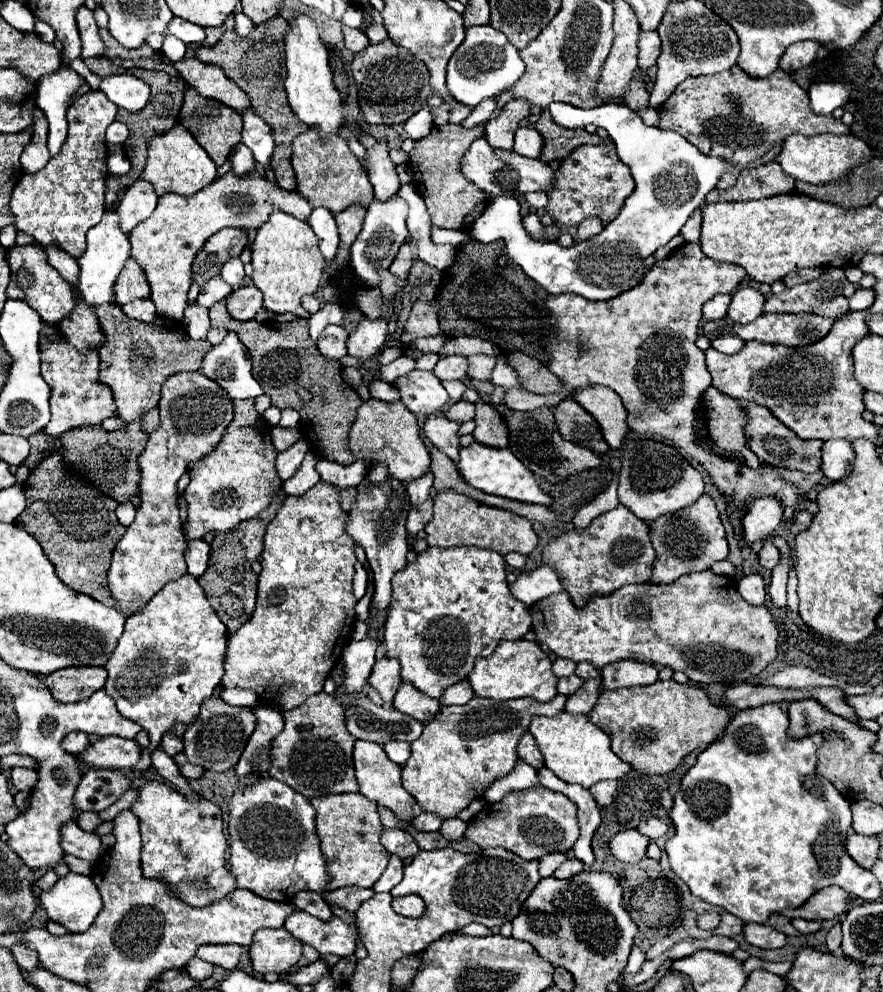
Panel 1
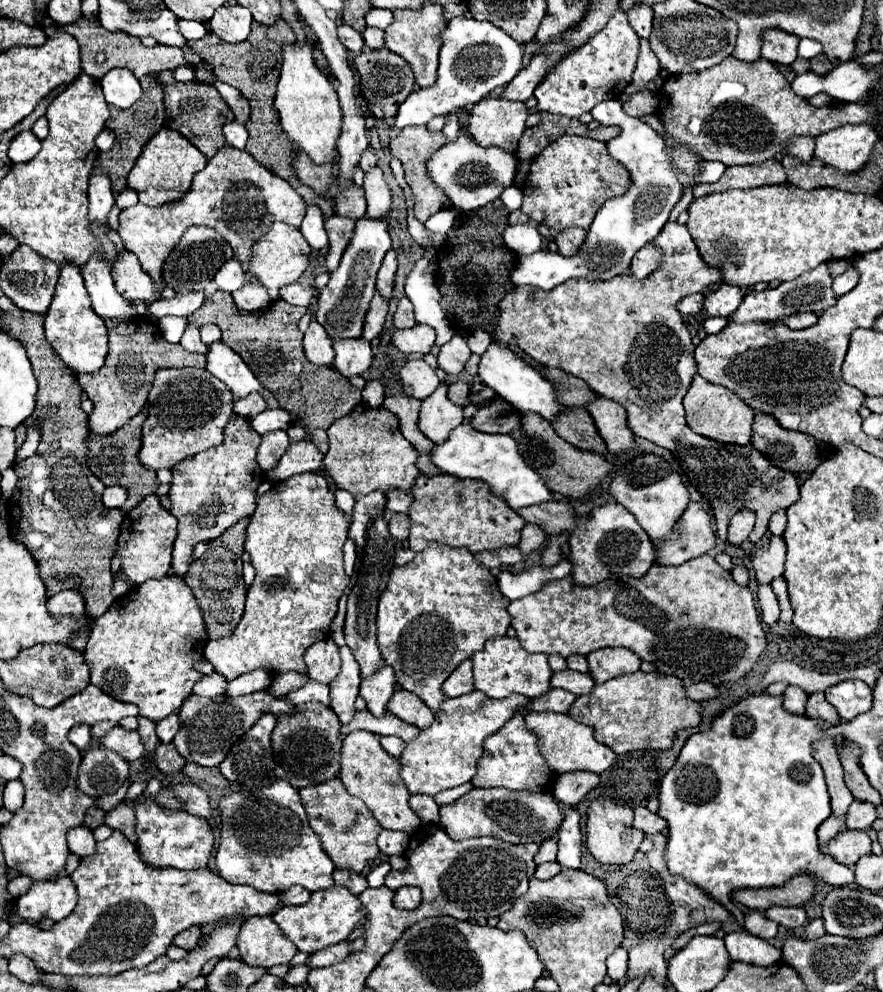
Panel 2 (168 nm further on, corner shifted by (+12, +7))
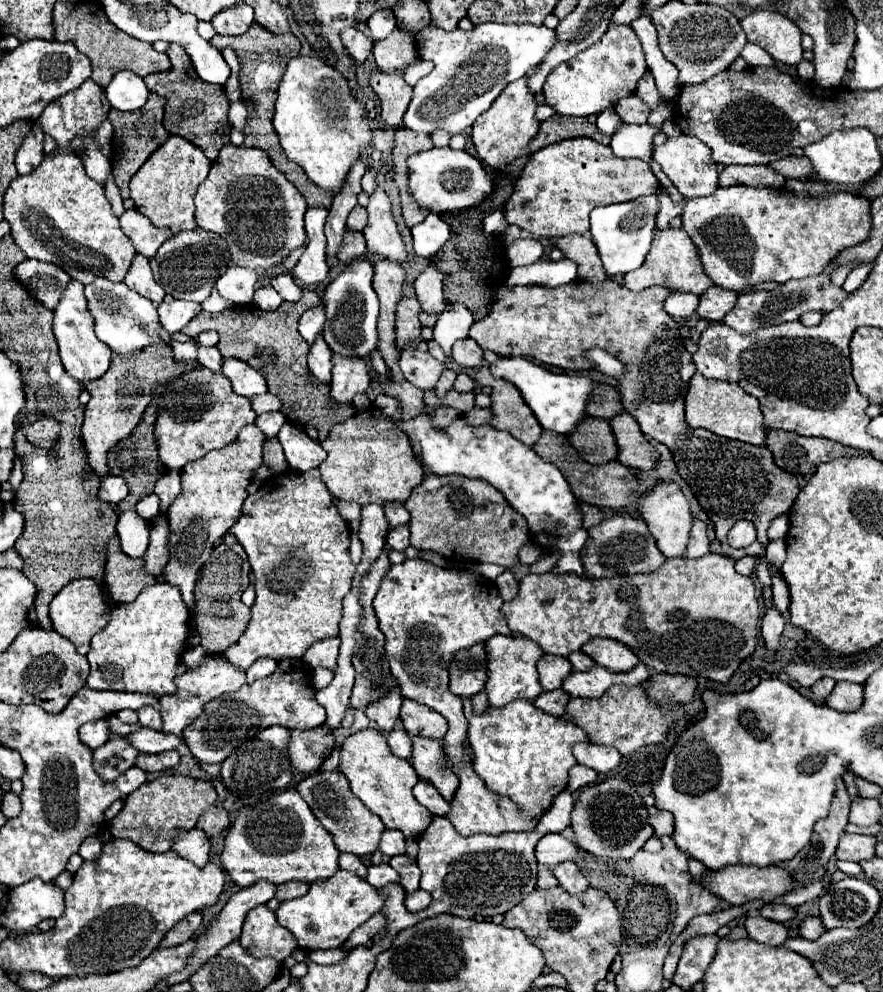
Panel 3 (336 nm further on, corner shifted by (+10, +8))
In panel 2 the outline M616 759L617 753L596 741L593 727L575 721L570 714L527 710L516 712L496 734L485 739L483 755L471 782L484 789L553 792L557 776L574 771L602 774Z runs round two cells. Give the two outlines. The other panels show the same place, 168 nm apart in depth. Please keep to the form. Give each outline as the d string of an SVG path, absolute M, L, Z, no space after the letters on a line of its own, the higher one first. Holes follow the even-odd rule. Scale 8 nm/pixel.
M527 710L524 714L526 728L535 733L539 753L556 777L574 771L602 774L611 768L617 759L617 753L596 741L593 727L575 721L568 713Z
M524 711L516 712L496 734L485 739L483 755L477 763L476 774L471 781L474 787L553 792L555 773L551 772L539 753L536 735L526 728L524 716Z

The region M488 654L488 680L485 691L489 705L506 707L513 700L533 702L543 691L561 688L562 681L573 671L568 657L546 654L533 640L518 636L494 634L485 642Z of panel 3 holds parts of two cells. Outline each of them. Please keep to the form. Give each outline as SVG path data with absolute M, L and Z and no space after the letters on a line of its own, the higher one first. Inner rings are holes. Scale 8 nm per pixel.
M494 634L485 643L488 654L488 680L485 691L489 705L506 707L518 699L533 702L543 692L536 669L536 663L544 654L539 644L521 635L503 636L503 634Z
M544 653L536 663L539 683L543 691L561 688L562 681L573 671L568 657Z

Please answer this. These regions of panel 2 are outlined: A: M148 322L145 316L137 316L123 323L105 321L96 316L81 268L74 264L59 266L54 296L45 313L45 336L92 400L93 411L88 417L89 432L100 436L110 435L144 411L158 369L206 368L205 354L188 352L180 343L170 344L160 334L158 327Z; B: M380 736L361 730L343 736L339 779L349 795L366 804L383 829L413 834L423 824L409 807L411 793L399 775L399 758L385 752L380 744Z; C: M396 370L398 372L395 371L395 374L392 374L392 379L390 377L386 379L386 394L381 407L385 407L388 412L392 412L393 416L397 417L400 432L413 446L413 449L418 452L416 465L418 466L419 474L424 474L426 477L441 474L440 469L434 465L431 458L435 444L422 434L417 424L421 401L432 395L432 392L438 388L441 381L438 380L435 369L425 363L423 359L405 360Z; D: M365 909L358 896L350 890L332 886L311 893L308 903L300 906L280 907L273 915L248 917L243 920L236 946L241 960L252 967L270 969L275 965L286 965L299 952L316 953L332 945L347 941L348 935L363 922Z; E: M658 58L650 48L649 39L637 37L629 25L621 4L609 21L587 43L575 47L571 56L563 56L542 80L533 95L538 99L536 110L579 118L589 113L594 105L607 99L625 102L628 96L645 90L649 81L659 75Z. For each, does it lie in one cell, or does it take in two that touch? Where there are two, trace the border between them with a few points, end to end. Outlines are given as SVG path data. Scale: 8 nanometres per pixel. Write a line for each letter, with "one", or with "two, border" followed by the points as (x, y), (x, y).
A: two, border (106, 321), (107, 350), (103, 363), (92, 372), (76, 375)
B: one
C: two, border (395, 373), (400, 388), (408, 396), (414, 397), (420, 402)
D: two, border (271, 915), (273, 922), (298, 951)
E: two, border (639, 38), (638, 54), (631, 79), (623, 89), (620, 98)

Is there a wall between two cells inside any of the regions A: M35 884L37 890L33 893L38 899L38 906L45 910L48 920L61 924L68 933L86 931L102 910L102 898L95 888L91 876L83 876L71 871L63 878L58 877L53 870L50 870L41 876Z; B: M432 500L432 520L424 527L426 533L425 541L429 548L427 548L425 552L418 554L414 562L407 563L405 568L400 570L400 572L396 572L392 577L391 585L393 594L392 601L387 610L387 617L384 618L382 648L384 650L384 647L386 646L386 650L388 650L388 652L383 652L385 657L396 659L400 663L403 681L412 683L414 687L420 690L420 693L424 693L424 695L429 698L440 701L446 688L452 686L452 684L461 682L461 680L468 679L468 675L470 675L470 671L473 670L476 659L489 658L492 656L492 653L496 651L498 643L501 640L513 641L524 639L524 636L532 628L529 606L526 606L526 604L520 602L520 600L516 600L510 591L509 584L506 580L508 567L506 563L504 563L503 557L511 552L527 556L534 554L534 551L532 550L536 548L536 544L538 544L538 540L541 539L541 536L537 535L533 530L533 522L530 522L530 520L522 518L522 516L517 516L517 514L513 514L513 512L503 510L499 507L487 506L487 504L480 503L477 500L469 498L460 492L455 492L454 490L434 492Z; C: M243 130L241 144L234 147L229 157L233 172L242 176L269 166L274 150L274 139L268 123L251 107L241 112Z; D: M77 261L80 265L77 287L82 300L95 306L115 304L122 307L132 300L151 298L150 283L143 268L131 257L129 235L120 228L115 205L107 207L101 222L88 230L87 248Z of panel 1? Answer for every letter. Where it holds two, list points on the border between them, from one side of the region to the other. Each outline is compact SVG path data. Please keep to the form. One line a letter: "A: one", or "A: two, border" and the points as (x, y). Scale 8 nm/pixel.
A: two, border (60, 877), (52, 887), (44, 890), (38, 898)
B: two, border (429, 547), (475, 546), (492, 549), (503, 556)
C: two, border (241, 143), (251, 152), (252, 158), (258, 167)
D: two, border (130, 256), (124, 263), (114, 285), (114, 297), (117, 304)

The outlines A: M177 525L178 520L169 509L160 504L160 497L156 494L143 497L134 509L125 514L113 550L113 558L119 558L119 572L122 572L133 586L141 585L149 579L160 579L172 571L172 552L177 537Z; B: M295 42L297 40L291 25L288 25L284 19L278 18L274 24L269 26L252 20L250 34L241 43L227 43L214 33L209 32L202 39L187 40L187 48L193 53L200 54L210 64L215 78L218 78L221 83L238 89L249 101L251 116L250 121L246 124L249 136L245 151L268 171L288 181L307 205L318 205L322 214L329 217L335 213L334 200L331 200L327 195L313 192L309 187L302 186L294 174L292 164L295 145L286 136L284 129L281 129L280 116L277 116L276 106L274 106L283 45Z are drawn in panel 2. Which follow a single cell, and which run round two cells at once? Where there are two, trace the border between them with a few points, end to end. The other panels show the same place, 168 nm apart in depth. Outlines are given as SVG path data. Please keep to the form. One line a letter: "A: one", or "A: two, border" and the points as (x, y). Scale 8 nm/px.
A: one
B: one

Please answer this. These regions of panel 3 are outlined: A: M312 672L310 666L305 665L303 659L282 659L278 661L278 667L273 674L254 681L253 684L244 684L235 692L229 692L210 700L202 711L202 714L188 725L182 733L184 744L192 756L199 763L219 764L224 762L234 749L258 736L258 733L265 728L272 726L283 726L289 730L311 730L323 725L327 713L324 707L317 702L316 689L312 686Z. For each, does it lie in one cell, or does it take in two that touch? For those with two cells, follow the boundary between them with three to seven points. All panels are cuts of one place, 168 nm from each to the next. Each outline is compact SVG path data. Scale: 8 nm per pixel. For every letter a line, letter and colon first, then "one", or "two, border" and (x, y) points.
A: one

